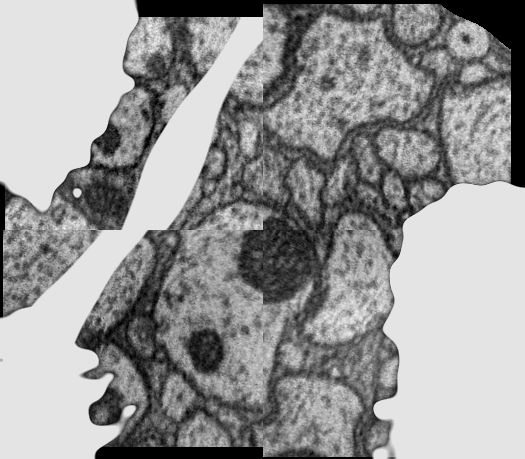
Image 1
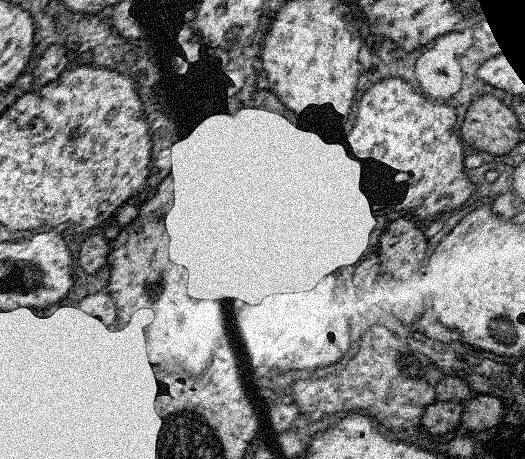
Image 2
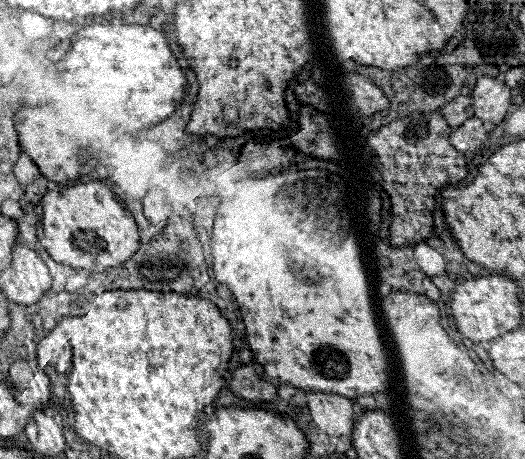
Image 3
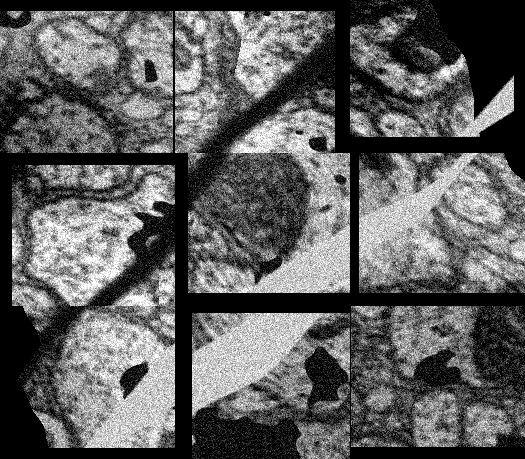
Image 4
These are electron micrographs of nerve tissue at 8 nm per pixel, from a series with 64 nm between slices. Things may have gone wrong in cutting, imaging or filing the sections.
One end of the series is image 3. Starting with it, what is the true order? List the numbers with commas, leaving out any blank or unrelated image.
3, 1, 4, 2

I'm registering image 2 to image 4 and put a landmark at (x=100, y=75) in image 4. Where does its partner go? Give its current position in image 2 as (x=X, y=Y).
(x=233, y=35)

